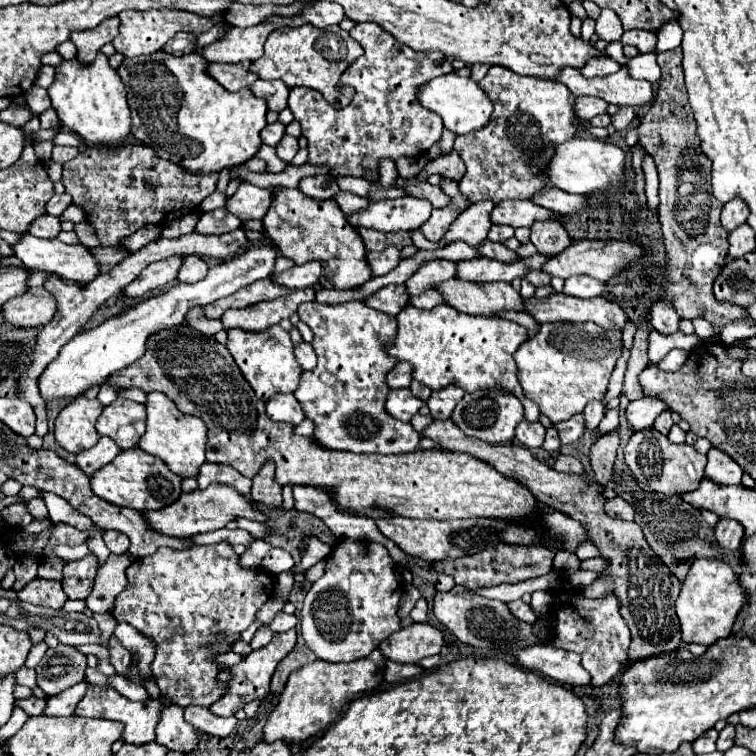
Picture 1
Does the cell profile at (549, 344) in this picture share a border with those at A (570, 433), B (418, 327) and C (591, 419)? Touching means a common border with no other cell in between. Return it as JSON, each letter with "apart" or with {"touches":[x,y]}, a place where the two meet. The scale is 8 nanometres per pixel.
{"A":{"touches":[569,418]},"B":{"touches":[516,370]},"C":{"touches":[590,400]}}

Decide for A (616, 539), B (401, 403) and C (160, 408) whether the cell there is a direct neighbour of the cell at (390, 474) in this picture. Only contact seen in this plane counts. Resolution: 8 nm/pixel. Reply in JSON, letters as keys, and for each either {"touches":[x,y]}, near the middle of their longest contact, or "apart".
{"A":{"touches":[494,469]},"B":"apart","C":{"touches":[188,414]}}

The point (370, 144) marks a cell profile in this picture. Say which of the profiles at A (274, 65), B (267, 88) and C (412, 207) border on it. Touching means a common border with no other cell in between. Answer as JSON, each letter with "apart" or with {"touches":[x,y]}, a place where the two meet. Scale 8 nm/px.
{"A":{"touches":[339,78]},"B":{"touches":[288,97]},"C":"apart"}

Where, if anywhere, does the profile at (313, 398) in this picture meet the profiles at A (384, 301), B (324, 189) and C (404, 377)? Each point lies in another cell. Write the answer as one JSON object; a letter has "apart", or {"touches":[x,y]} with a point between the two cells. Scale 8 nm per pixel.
{"A":{"touches":[378,310]},"B":"apart","C":{"touches":[386,375]}}

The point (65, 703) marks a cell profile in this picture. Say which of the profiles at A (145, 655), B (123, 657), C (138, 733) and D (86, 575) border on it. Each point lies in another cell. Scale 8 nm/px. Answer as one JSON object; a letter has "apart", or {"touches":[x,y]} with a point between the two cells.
{"A":"apart","B":"apart","C":{"touches":[80,699]},"D":"apart"}

